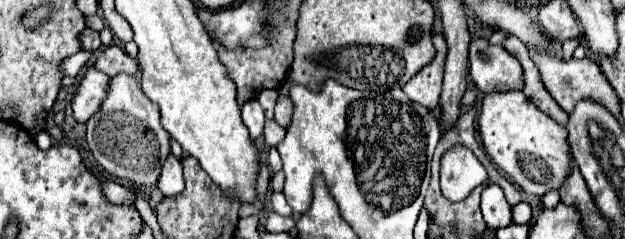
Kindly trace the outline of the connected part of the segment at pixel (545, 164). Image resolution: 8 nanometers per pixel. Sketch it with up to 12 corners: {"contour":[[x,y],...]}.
{"contour":[[523,92],[485,94],[479,130],[527,194],[571,174],[569,132]]}

